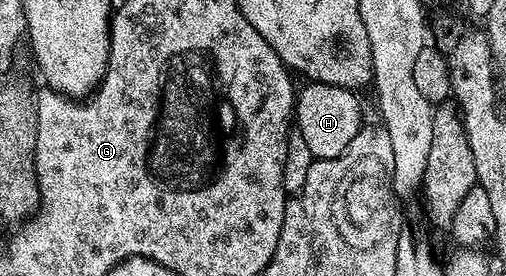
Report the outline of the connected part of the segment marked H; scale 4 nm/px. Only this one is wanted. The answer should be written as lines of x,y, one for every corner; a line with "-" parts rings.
304,83
298,89
295,97
295,111
293,124
297,134
305,142
312,159
328,160
337,158
344,153
345,146
357,138
359,129
364,127
363,108
354,91
341,86
329,86
328,84

